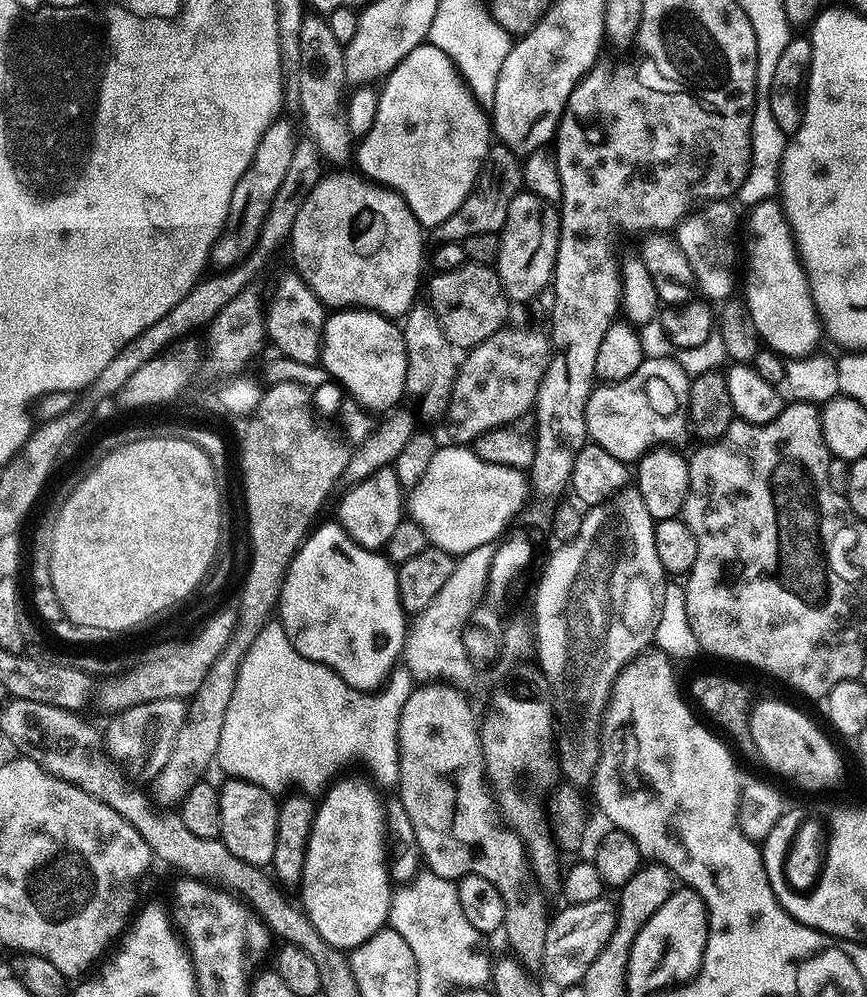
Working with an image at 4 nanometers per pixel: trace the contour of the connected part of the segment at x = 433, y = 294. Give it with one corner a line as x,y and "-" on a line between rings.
465,262
458,270
436,272
433,277
429,284
427,281
426,298
446,338
450,338
454,346
462,346
466,350
478,348
483,340
492,339
492,335
505,327
510,301
495,267

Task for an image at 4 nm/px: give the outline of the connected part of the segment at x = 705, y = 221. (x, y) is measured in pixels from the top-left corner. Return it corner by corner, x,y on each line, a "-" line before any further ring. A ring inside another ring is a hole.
727,199
710,200
701,203
695,210
688,212
676,225
674,235
678,246
682,246
682,254
686,254
686,262
690,262
695,287
701,297
712,302
723,302
733,295
738,288
738,272
736,276
736,248
738,252
738,236
736,240
736,212

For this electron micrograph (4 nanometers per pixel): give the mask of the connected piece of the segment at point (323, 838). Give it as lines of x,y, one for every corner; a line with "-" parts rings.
337,779
316,805
316,817
306,850
304,878
298,891
304,899
302,907
305,914
310,922
314,922
314,930
318,930
330,946
351,950
388,924
394,884
386,863
386,808
380,805
380,796
375,792
377,789
367,779
344,779

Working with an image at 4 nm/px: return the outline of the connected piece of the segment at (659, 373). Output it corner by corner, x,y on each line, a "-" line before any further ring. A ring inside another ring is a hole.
656,356
646,358
630,374
630,378
600,382
593,387
590,398
586,402
586,426
588,438
591,443
602,446
602,450
614,454
614,458
625,462
635,462
644,457
651,448
672,446
684,435
689,435
688,423
688,386
690,383
689,373
684,373
684,368
676,360
668,356

